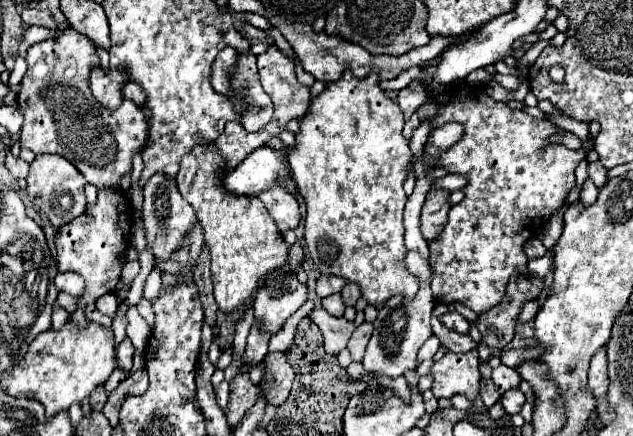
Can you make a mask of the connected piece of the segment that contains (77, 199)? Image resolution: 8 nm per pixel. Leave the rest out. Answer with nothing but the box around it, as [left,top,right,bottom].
[26,155,86,229]

